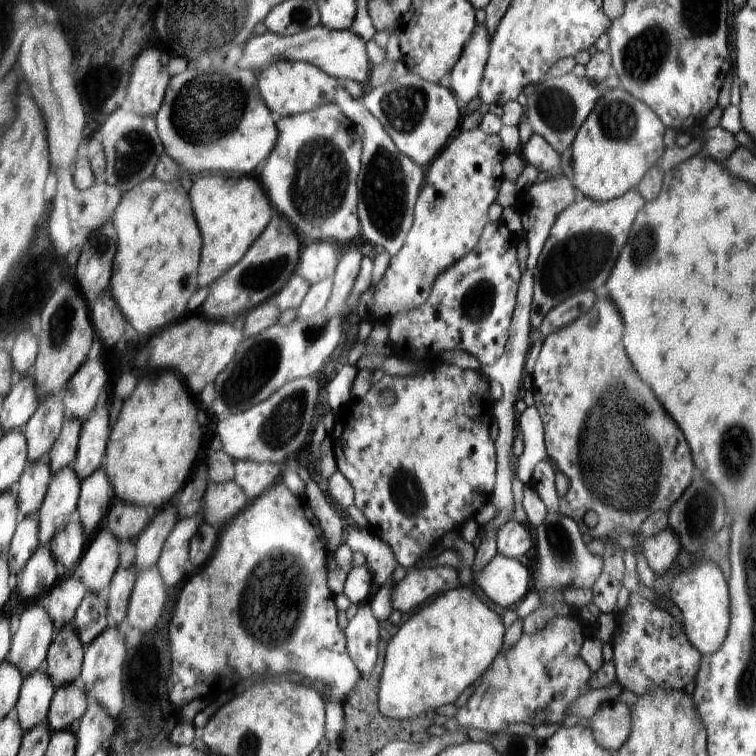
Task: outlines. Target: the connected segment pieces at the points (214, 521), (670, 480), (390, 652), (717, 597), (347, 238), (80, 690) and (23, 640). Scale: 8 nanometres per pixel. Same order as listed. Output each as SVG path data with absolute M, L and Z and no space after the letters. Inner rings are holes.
M234 479L210 484L207 488L203 498L203 521L220 530L220 522L225 524L242 512L248 500Z
M603 291L599 292L599 300L592 306L592 310L588 314L584 314L582 318L576 318L576 322L572 322L570 326L564 326L562 330L556 330L554 334L548 334L548 338L544 338L543 347L540 348L540 354L536 360L534 370L531 372L533 382L533 396L535 402L535 409L538 411L540 418L543 422L544 442L546 446L547 458L540 460L532 472L532 480L529 485L536 494L544 502L545 509L550 514L562 514L562 516L568 516L571 518L580 528L582 536L585 540L602 540L613 541L613 532L622 526L628 530L630 538L639 537L639 530L643 526L643 522L647 520L651 514L655 512L670 512L670 508L678 502L682 490L692 482L692 470L694 470L694 461L692 460L692 454L690 454L690 448L680 432L680 428L666 416L664 408L660 406L660 402L656 400L654 392L650 390L648 384L644 384L638 376L638 372L634 370L632 362L628 360L626 356L626 350L622 346L622 330L624 330L624 324L622 324L622 318L620 318L620 312L618 308L614 306L612 300L610 300ZM556 474L564 474L568 476L569 486L568 491L564 496L560 496L556 490ZM586 514L596 514L596 526L589 528L584 523L584 516Z
M455 588L452 590L447 590L438 596L432 604L429 606L422 606L416 614L412 615L406 622L399 625L399 630L396 634L393 634L388 642L388 647L386 648L386 655L384 656L384 667L382 676L380 676L380 685L378 692L378 708L380 709L380 714L384 718L390 718L390 720L408 720L415 716L420 716L420 712L424 710L434 710L434 708L440 708L440 706L446 706L446 704L452 704L476 678L480 678L488 668L491 668L490 664L493 664L494 658L496 658L496 652L500 652L504 644L504 624L498 616L496 620L496 612L490 610L486 604L480 604L480 600L468 590L468 588Z
M696 562L686 574L681 574L670 584L670 598L683 616L686 636L703 655L716 654L723 648L731 628L731 596L727 577L713 562Z
M334 104L321 106L319 109L283 116L279 120L279 142L268 157L260 177L271 195L272 206L284 214L300 234L314 238L314 241L337 242L342 248L352 247L360 236L360 220L356 216L358 204L358 174L362 158L362 137L356 132L357 123L348 118Z
M81 680L57 689L49 714L50 730L55 734L77 728L90 708L88 704L88 692Z
M46 601L30 603L30 608L22 616L22 626L14 635L8 661L19 666L25 678L32 676L49 659L56 633Z

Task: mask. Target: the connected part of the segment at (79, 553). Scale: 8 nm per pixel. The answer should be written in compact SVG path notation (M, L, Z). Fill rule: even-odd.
M80 511L74 512L72 522L68 528L60 530L51 542L51 549L54 551L56 560L68 568L70 573L77 572L78 566L84 558L89 540L80 518Z

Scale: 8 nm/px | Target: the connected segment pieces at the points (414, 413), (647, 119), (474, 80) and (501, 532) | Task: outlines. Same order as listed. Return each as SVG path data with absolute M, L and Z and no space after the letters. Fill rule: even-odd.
M441 363L434 370L424 368L421 372L416 372L414 376L390 376L385 375L370 386L370 390L362 398L351 397L348 402L334 413L334 426L327 437L332 444L332 450L335 452L337 463L336 468L352 485L354 493L354 504L361 510L367 520L368 534L376 536L390 546L398 565L410 569L424 562L425 555L438 543L444 534L452 531L456 526L454 522L464 522L468 518L474 519L474 514L478 506L486 504L490 498L494 485L496 484L497 456L494 442L490 438L490 424L492 420L492 406L494 406L493 396L490 396L491 388L488 388L488 377L480 370L461 369L456 365L447 365ZM384 390L392 390L394 400L388 406L380 406L380 394Z
M604 87L604 96L576 133L572 148L575 188L594 202L608 202L640 184L664 152L664 122L647 105L622 87Z
M476 23L472 36L466 42L460 60L449 72L446 85L455 91L460 102L469 107L478 104L478 90L484 78L484 68L491 48L490 32L485 23Z
M512 518L496 532L498 553L508 558L520 559L534 546L533 529L528 523Z

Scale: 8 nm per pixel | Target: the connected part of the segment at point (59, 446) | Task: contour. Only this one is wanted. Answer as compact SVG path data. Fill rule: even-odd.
M67 419L62 436L56 442L54 452L52 452L51 467L53 476L56 476L60 470L70 468L70 466L74 467L77 464L82 429L83 426L80 420Z

